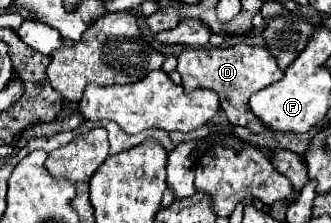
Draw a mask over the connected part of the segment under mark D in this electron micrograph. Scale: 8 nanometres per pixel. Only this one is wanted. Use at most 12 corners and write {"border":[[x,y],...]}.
{"border":[[249,44],[185,48],[187,92],[211,88],[231,126],[263,132],[249,110],[257,90],[281,80],[275,58]]}

